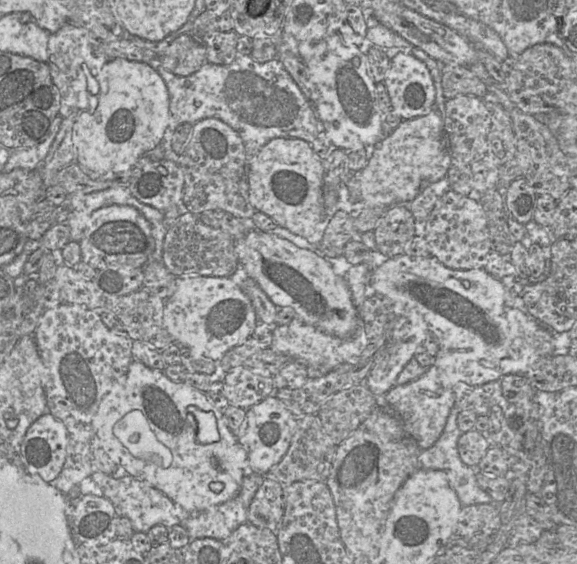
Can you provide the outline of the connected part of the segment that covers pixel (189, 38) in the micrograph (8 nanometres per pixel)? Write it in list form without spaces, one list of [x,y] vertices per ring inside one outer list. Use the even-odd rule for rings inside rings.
[[[192,33],[175,38],[163,52],[162,66],[178,76],[189,76],[197,72],[206,62],[206,47]]]

